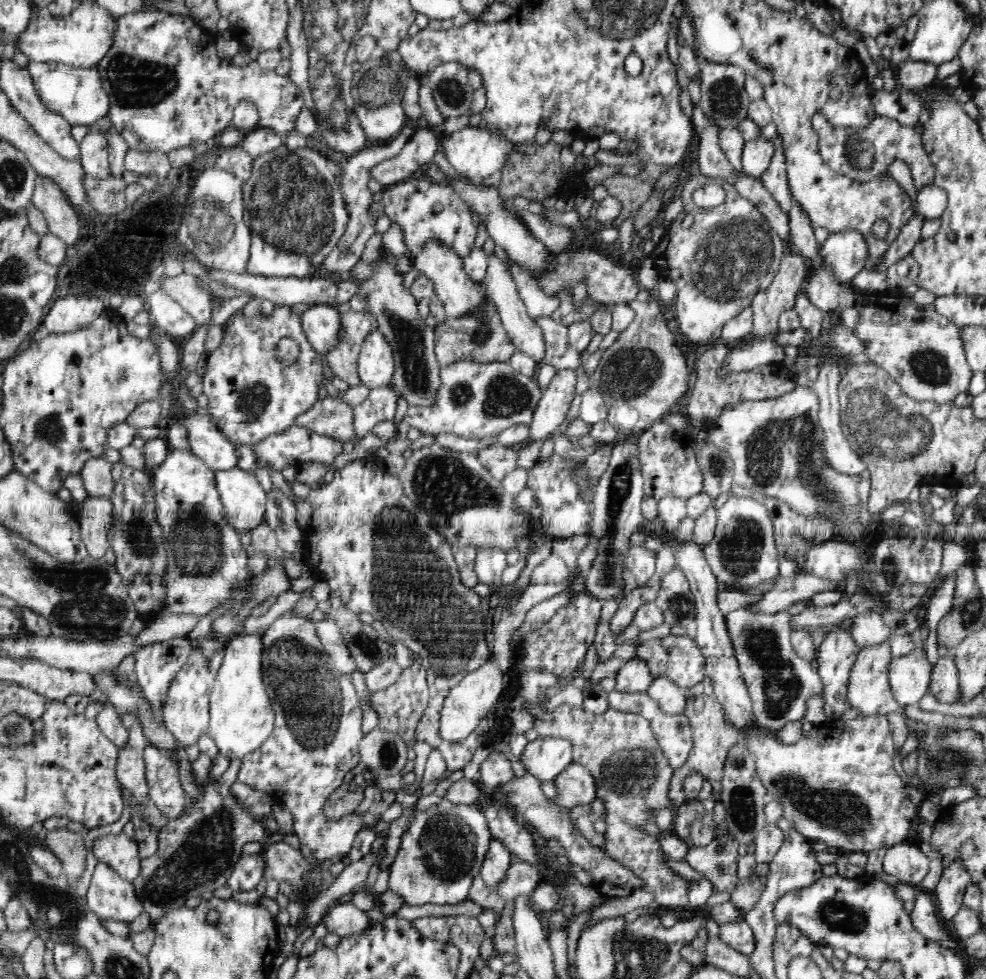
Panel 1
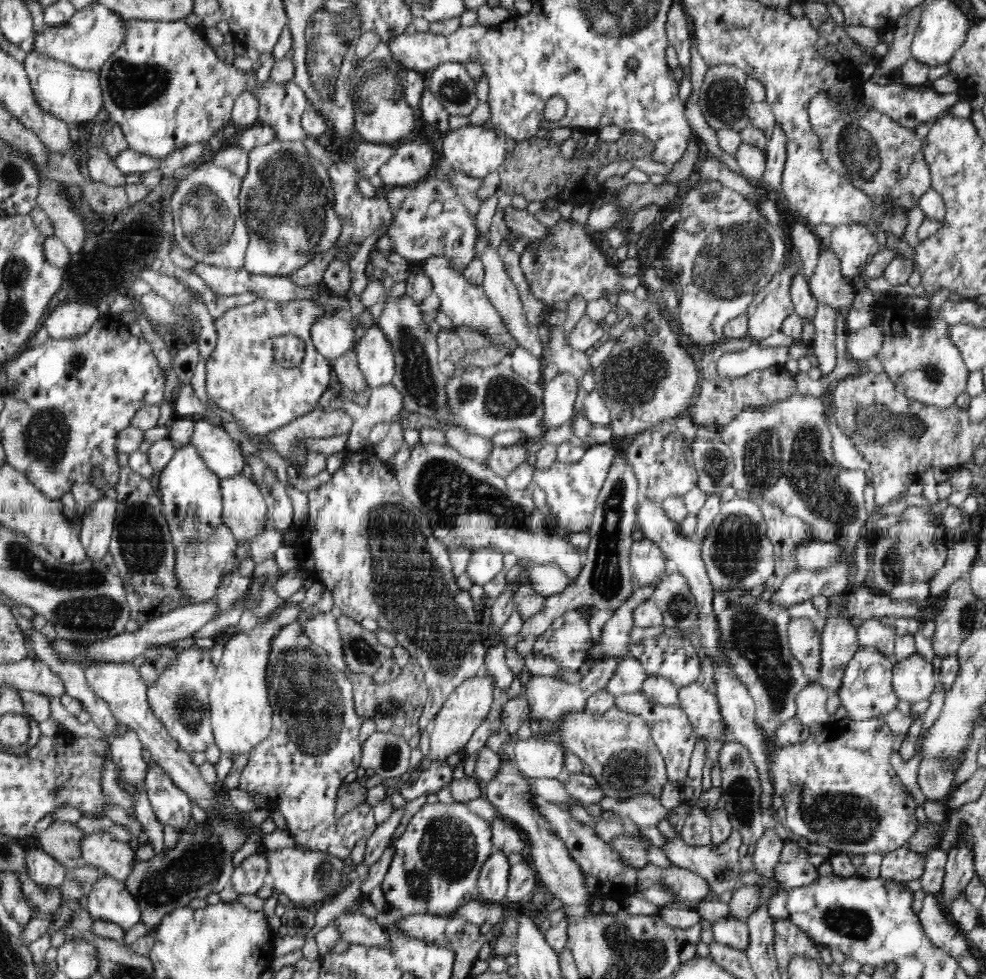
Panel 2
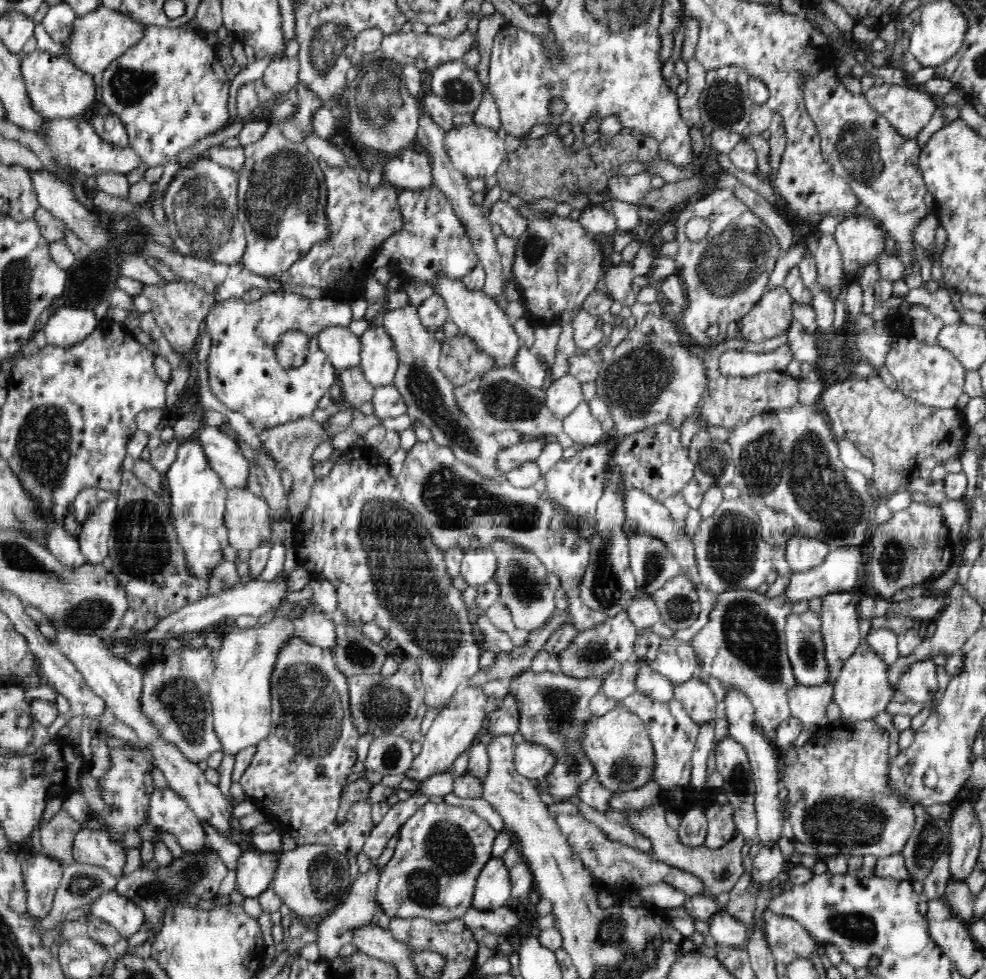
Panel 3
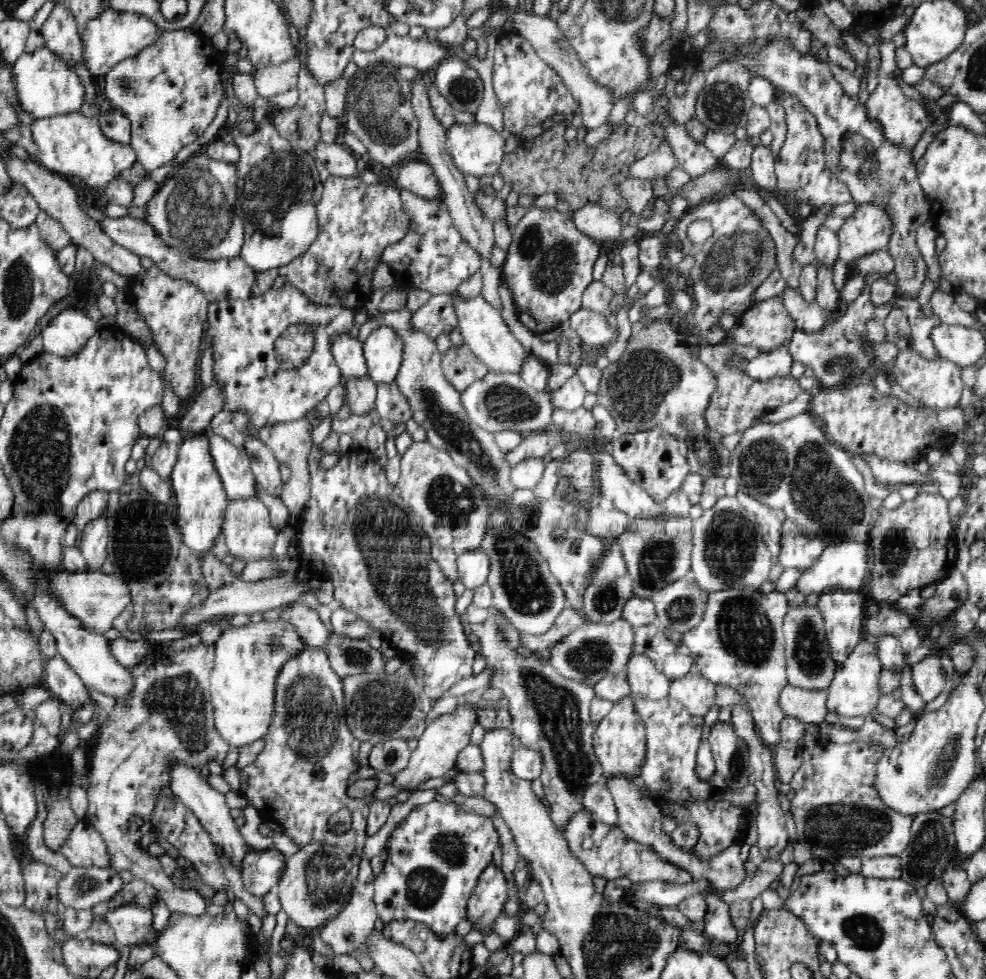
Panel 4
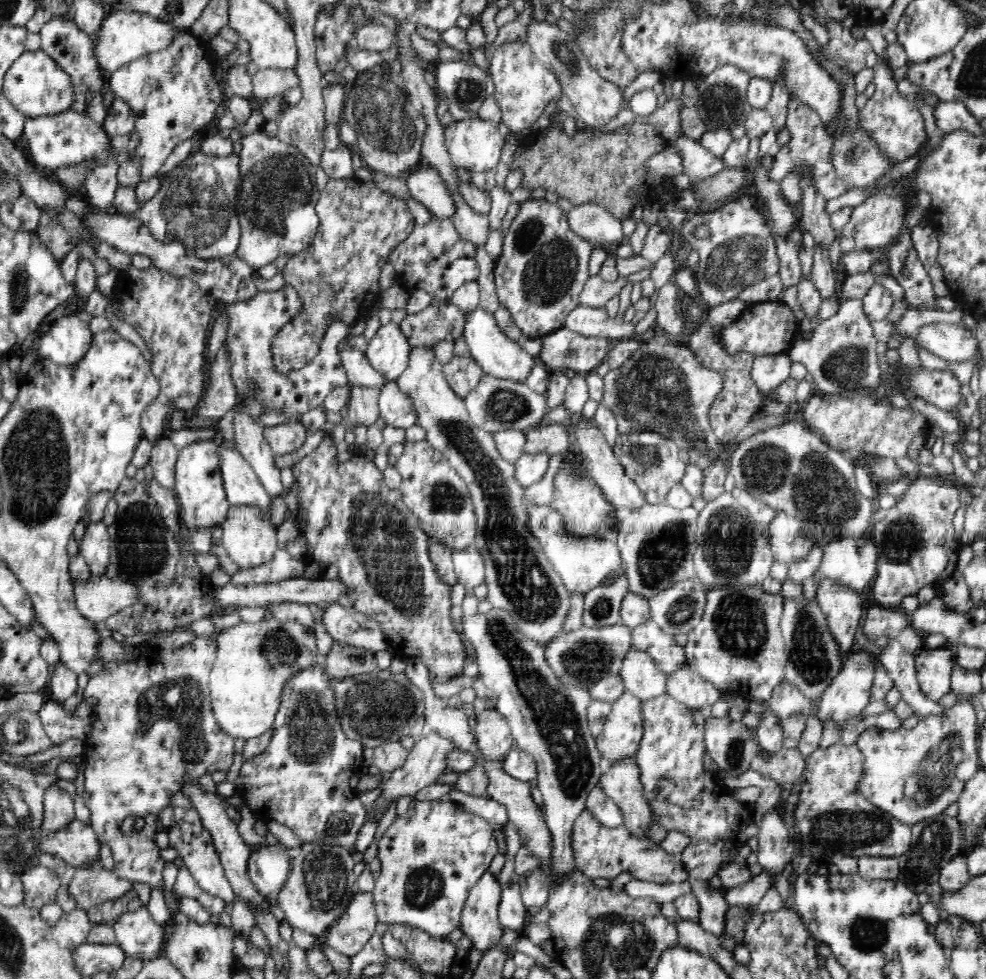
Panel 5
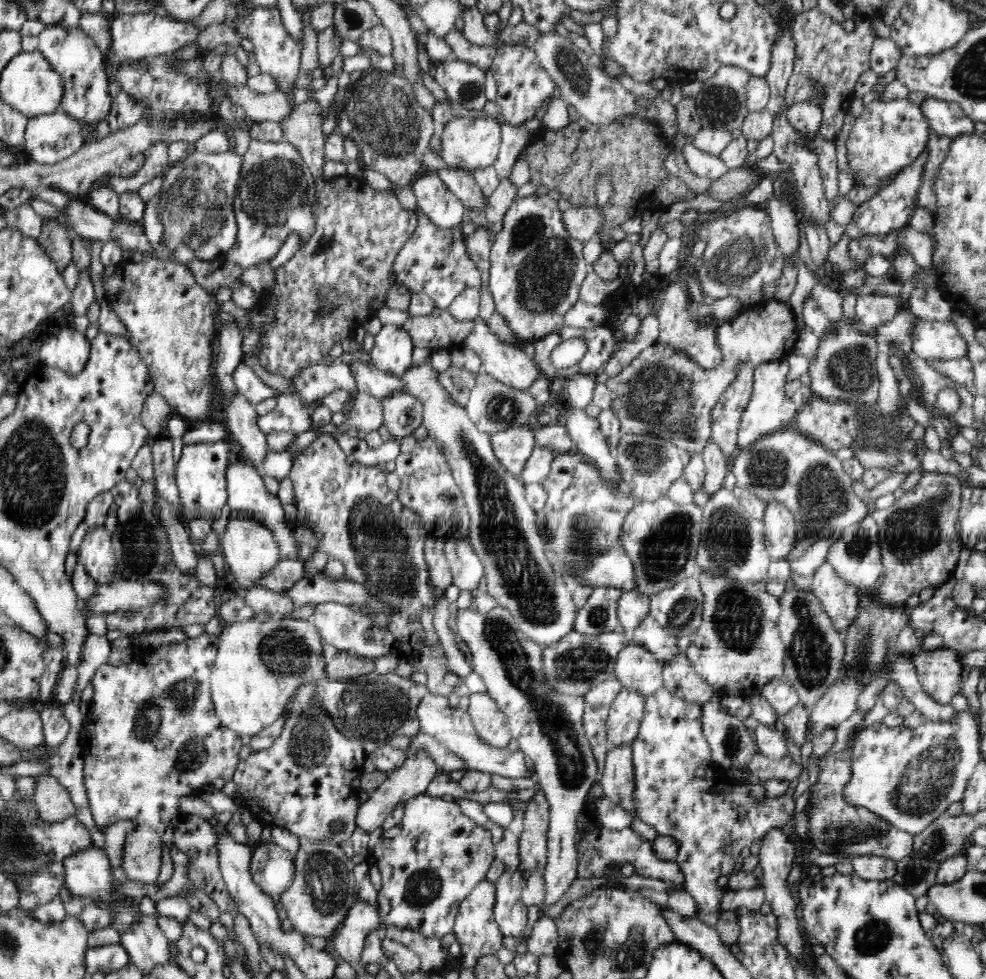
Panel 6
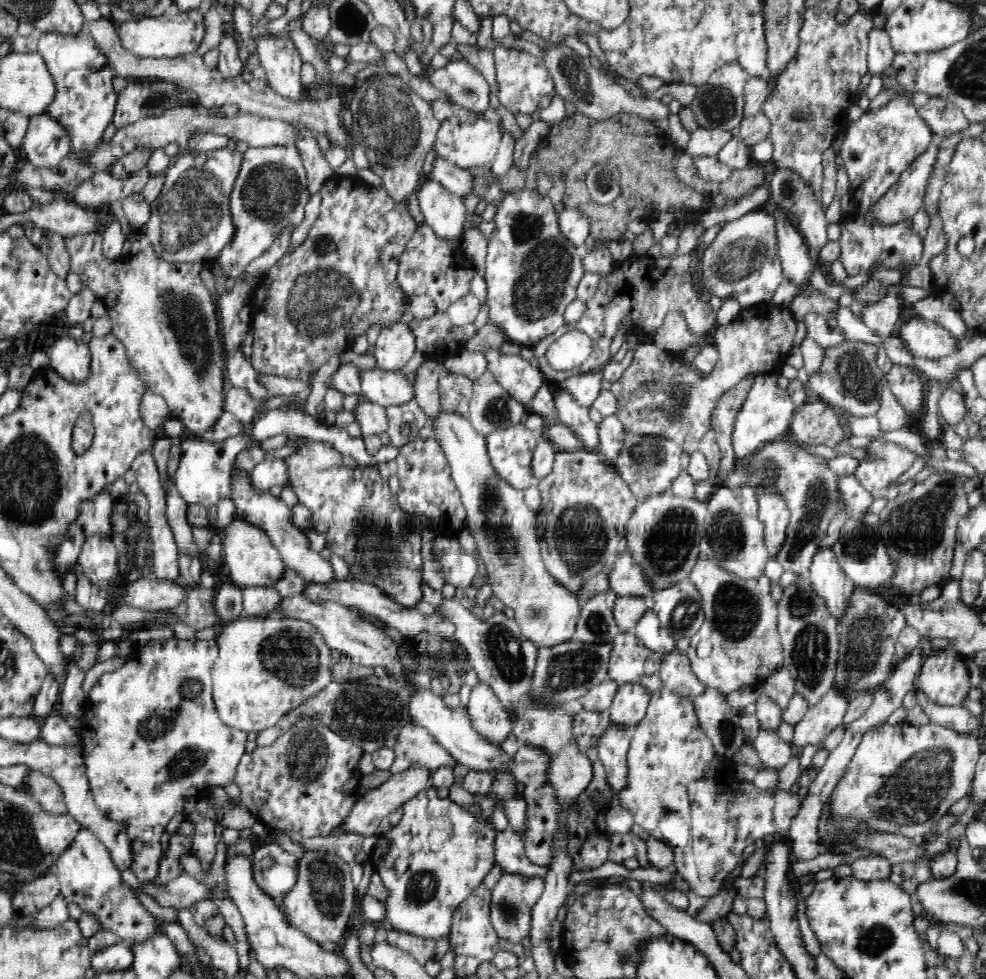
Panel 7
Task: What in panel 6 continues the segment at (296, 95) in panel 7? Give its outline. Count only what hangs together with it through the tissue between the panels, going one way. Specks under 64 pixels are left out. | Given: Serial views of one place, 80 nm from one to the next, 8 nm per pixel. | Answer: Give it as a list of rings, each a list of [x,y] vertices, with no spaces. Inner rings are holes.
[[[252,8],[250,14],[246,16],[246,20],[240,22],[240,18],[236,18],[236,26],[233,27],[237,32],[252,40],[254,56],[256,56],[256,63],[261,72],[271,74],[276,81],[277,90],[291,96],[295,88],[294,82],[300,71],[301,45],[289,35],[286,27],[282,25],[280,14],[278,8],[271,8],[271,10]]]

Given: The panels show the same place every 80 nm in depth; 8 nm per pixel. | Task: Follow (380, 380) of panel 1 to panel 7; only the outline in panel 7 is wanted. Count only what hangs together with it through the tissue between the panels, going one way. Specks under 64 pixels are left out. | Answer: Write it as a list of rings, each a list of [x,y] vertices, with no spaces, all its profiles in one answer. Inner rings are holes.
[[[402,322],[382,327],[374,345],[377,368],[390,372],[400,372],[413,358],[416,337],[410,325]]]

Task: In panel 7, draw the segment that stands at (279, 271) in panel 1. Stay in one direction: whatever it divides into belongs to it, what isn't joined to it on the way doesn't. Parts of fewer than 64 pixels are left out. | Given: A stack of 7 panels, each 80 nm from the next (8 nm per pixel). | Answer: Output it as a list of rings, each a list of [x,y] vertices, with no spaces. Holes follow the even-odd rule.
[[[278,145],[278,146],[260,146],[260,147],[248,147],[243,154],[243,161],[241,162],[241,169],[234,183],[230,199],[230,215],[232,215],[232,221],[234,222],[234,238],[228,246],[220,253],[220,256],[215,260],[218,262],[220,269],[224,272],[225,278],[235,279],[240,277],[246,266],[250,265],[256,258],[262,257],[273,248],[274,242],[278,237],[284,233],[288,228],[288,224],[300,224],[302,218],[300,218],[300,212],[302,212],[302,206],[310,199],[310,190],[308,189],[308,183],[306,182],[306,171],[303,165],[298,149],[294,145]],[[300,198],[302,198],[302,206],[300,204]],[[292,216],[298,216],[300,220],[294,220]]]

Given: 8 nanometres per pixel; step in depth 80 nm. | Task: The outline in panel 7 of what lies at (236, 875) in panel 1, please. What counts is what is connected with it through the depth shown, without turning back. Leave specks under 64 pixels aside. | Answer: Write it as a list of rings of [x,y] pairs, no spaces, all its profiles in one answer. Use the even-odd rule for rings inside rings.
[[[276,842],[262,846],[253,854],[253,877],[272,898],[286,896],[296,884],[299,857],[282,850]]]

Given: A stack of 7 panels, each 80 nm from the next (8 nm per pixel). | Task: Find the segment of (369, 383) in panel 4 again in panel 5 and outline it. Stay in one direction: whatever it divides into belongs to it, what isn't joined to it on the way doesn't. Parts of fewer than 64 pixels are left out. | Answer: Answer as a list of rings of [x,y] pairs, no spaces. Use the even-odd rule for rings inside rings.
[[[350,385],[347,417],[337,424],[330,434],[332,441],[340,446],[342,452],[346,452],[344,433],[348,428],[354,424],[362,424],[365,428],[375,425],[379,417],[378,394],[379,391],[375,388]]]

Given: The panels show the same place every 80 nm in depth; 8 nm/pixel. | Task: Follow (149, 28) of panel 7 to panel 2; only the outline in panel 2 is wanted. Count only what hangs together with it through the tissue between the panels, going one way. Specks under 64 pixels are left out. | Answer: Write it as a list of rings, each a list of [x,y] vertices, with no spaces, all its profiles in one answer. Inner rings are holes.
[[[98,2],[92,6],[86,6],[83,10],[77,11],[66,23],[58,26],[47,26],[42,34],[33,32],[33,51],[42,56],[54,57],[68,65],[75,66],[78,70],[90,70],[100,72],[104,62],[122,44],[126,38],[126,25],[118,14]]]

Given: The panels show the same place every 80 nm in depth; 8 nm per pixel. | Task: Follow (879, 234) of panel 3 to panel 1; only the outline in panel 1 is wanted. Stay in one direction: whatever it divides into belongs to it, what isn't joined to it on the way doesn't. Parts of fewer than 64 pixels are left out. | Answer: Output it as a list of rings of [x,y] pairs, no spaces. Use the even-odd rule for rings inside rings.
[[[854,230],[829,234],[819,250],[819,262],[826,262],[843,284],[850,282],[865,268],[868,258],[867,242]]]

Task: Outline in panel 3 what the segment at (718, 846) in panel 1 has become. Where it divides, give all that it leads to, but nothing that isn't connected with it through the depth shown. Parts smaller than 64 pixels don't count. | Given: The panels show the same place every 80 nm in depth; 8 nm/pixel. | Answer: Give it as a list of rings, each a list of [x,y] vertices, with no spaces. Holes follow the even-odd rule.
[[[662,804],[651,805],[649,808],[642,808],[639,813],[625,814],[618,812],[616,817],[621,820],[622,824],[627,824],[634,833],[650,840],[655,857],[670,866],[691,872],[703,882],[707,895],[713,897],[722,893],[728,893],[738,878],[744,874],[742,867],[742,854],[740,850],[745,845],[744,838],[735,832],[733,838],[718,849],[708,847],[690,847],[682,844],[678,837],[678,832],[668,825],[665,819],[665,808]]]

